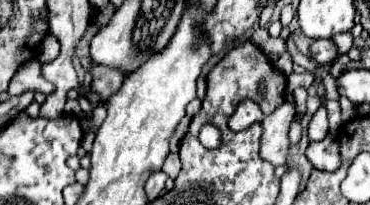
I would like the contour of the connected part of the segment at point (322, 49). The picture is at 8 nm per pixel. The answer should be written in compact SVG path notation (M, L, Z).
M315 40L311 44L311 56L317 64L331 64L337 58L337 50L331 40Z

